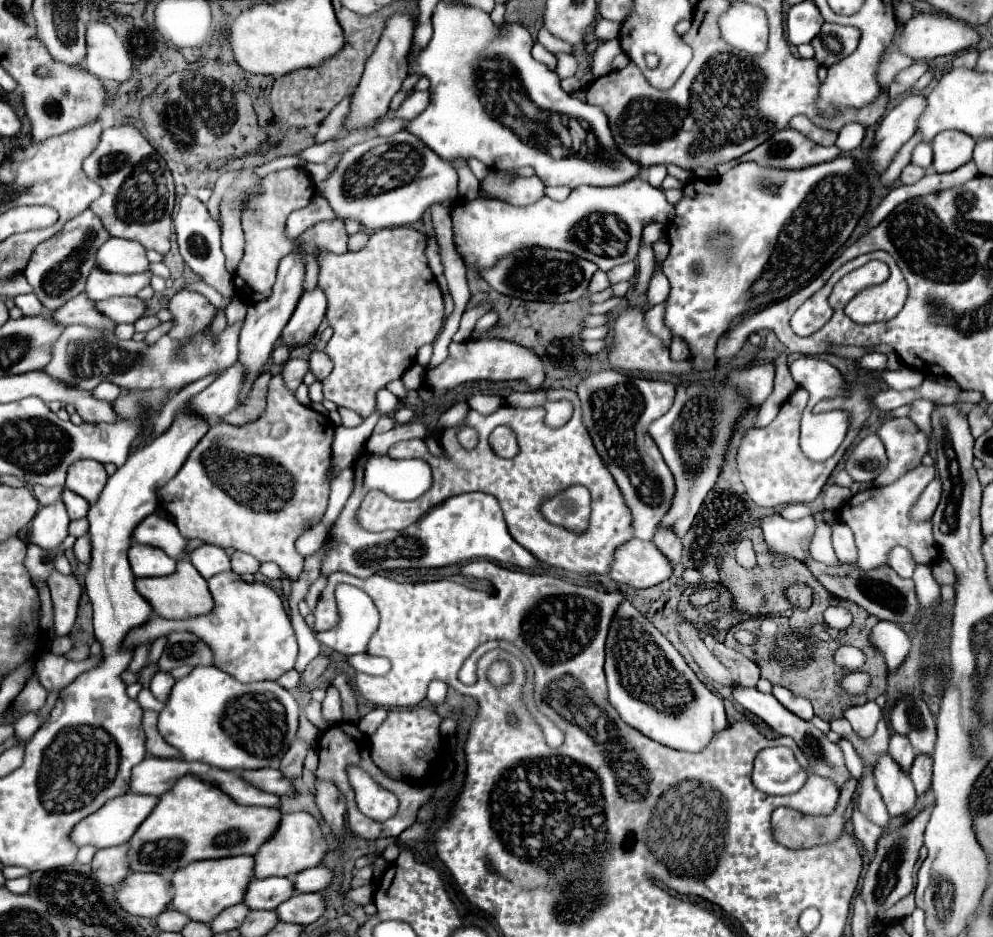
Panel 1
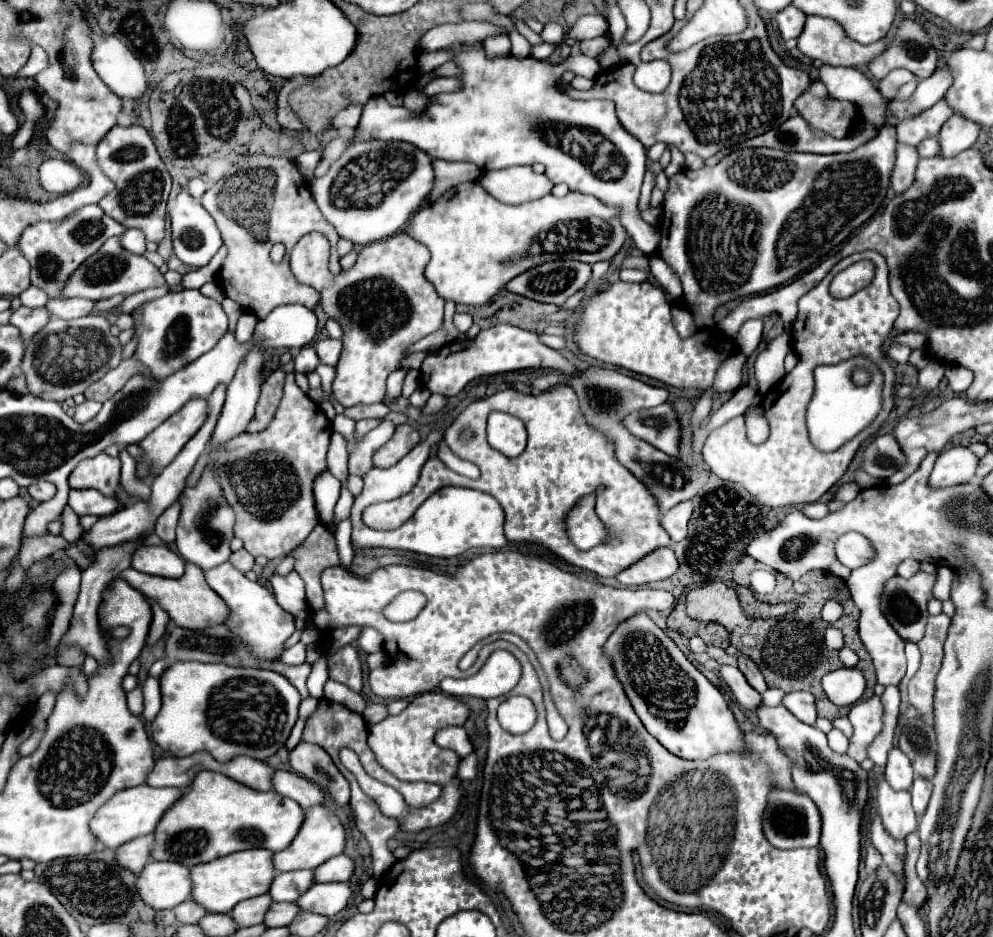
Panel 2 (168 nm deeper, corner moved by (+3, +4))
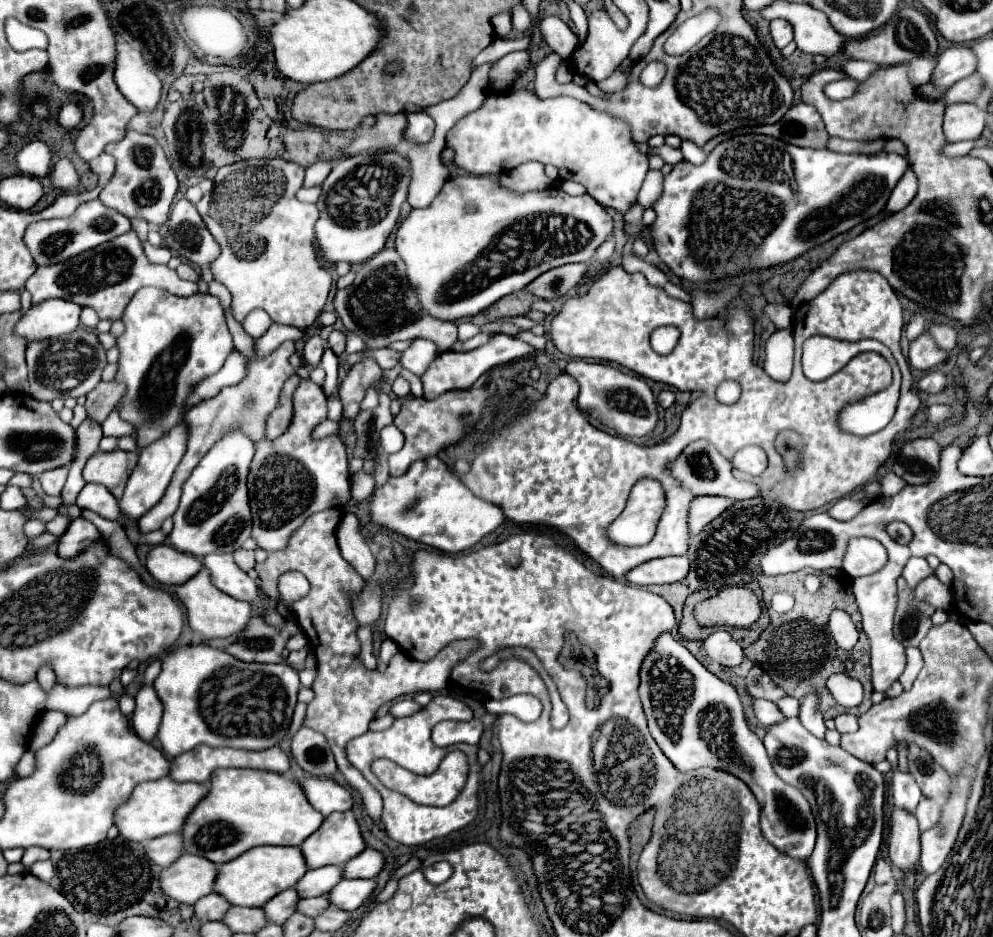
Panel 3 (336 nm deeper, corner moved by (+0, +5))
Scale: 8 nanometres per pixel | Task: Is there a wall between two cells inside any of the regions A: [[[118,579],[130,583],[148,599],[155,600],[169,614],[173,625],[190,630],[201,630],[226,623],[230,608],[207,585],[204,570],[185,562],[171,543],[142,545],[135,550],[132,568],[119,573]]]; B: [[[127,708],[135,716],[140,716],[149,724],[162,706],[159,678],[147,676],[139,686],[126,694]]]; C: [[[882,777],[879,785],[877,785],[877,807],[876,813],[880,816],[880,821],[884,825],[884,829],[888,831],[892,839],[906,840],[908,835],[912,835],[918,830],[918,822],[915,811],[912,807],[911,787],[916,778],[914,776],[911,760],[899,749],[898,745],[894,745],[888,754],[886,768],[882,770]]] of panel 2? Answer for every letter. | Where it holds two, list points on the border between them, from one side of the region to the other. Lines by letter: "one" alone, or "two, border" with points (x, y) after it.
A: two, border (186, 562), (184, 572), (177, 577), (147, 574), (131, 568)
B: two, border (140, 685), (142, 694), (142, 710), (139, 713), (140, 715)
C: two, border (883, 776), (894, 789), (909, 791)

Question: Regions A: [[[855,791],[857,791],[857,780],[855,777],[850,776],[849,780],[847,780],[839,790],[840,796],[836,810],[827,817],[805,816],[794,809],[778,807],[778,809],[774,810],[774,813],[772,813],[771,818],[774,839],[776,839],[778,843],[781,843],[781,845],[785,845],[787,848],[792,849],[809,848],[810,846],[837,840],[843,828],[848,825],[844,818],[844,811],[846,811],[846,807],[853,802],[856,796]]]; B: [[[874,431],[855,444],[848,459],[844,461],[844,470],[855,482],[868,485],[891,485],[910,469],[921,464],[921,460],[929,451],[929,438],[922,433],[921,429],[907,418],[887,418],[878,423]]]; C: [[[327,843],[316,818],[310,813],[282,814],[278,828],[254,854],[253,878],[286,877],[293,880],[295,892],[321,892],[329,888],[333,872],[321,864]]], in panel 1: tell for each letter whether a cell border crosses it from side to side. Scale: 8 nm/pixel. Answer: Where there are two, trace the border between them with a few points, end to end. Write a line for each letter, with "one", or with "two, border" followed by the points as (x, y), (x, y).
A: one
B: two, border (874, 431), (883, 445), (887, 461), (874, 480), (874, 483)
C: two, border (319, 865), (304, 868), (291, 878)

